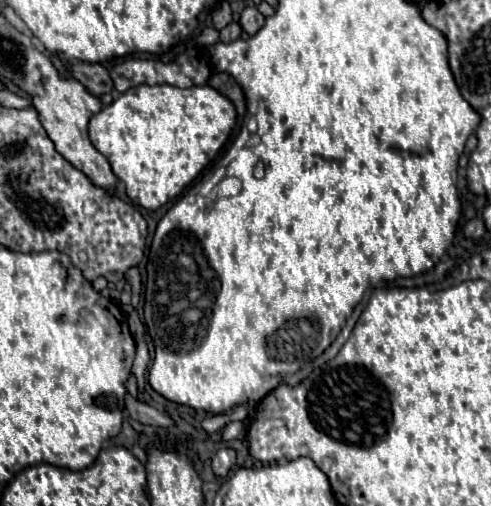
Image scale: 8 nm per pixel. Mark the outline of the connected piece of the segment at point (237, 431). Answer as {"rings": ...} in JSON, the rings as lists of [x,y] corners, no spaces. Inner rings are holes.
{"rings":[[[231,421],[223,429],[223,441],[233,441],[233,439],[239,439],[239,441],[245,439],[245,425],[243,425],[243,421]]]}

